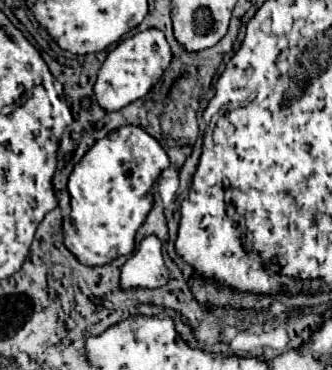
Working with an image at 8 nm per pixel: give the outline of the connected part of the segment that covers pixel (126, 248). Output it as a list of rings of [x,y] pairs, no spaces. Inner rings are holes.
[[[121,126],[103,140],[97,140],[69,176],[71,214],[63,220],[63,238],[67,250],[85,266],[103,266],[117,256],[131,254],[135,246],[135,232],[153,206],[151,188],[165,168],[169,168],[169,158],[165,150],[151,134],[147,134],[139,126]]]

